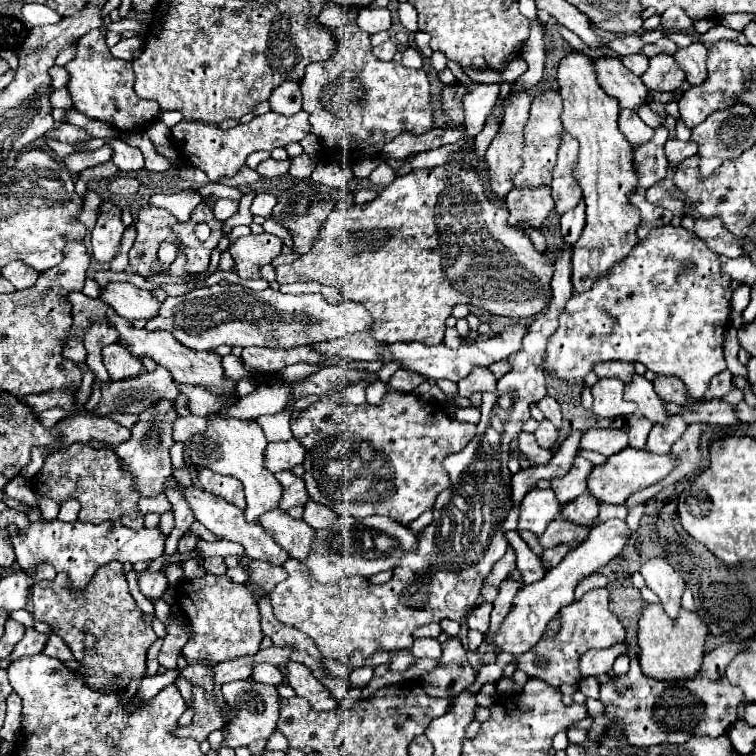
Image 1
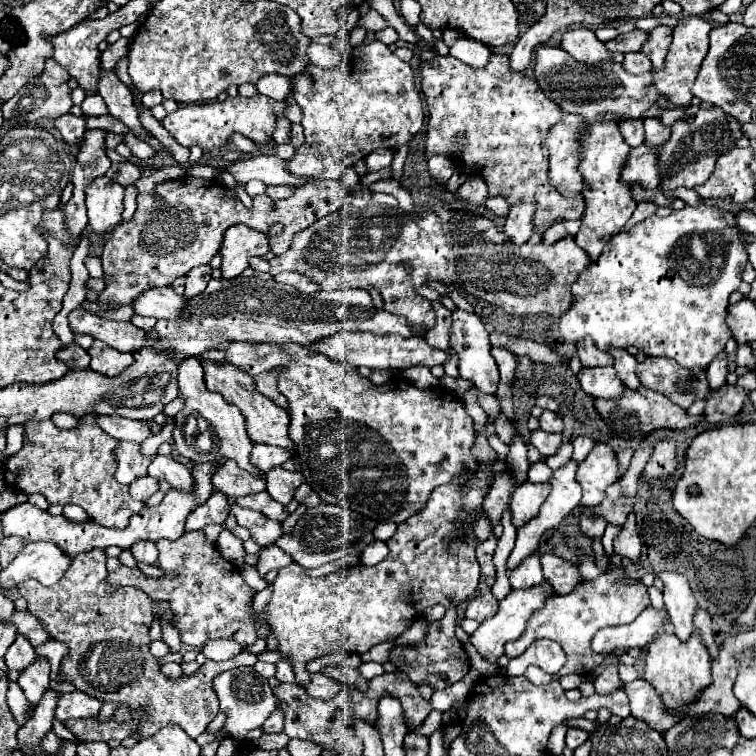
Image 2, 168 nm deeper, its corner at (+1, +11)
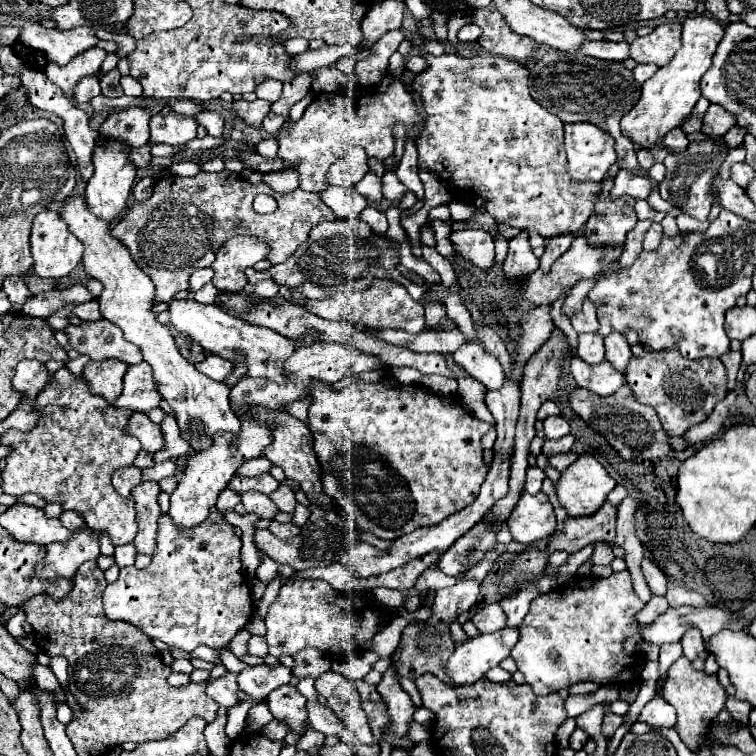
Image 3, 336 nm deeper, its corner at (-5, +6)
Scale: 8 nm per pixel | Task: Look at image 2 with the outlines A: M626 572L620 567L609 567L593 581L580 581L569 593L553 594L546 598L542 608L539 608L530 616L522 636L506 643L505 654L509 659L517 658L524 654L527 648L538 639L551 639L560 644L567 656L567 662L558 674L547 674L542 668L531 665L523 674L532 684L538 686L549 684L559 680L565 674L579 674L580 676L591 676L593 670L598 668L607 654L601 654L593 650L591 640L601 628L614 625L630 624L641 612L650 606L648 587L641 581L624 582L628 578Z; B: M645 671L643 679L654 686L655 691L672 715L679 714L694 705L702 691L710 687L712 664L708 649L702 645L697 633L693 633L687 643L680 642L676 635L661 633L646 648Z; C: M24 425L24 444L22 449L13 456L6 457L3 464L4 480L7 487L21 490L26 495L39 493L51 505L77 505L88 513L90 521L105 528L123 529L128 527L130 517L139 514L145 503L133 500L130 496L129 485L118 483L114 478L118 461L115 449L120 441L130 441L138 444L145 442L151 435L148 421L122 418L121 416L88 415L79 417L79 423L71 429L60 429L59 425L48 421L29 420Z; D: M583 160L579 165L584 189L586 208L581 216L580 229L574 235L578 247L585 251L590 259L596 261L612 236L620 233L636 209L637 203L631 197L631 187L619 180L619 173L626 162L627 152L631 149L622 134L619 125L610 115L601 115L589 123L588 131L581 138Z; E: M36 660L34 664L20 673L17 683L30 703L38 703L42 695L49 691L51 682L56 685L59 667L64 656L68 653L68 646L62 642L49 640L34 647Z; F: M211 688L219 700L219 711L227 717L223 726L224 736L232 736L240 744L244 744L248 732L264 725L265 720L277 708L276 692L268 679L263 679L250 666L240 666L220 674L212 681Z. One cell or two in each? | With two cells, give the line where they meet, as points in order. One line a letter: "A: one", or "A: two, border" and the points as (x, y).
A: one
B: one
C: two, border (97, 415), (96, 422), (119, 441)
D: one
E: two, border (37, 657), (42, 656), (48, 661), (50, 666), (49, 679), (51, 681)
F: one

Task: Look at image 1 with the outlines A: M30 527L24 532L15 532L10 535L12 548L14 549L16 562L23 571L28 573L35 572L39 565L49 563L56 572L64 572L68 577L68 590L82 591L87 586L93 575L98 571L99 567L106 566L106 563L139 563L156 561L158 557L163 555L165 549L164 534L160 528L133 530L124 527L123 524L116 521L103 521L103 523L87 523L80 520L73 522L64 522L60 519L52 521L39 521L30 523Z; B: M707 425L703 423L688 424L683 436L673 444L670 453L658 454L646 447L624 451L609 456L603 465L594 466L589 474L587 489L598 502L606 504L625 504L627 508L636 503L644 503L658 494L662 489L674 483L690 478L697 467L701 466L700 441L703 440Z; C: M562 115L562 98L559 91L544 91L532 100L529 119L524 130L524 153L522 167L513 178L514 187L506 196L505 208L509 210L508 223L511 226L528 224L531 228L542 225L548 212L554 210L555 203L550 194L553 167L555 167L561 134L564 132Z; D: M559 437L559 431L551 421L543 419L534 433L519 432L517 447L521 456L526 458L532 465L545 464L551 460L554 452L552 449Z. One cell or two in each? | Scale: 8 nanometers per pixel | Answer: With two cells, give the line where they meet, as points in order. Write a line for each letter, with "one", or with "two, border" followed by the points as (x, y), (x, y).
A: one
B: two, border (670, 452), (677, 457), (674, 469), (660, 481), (632, 493), (625, 503)
C: two, border (514, 186), (533, 186), (540, 183), (549, 186)
D: two, border (534, 433), (535, 441), (549, 450)

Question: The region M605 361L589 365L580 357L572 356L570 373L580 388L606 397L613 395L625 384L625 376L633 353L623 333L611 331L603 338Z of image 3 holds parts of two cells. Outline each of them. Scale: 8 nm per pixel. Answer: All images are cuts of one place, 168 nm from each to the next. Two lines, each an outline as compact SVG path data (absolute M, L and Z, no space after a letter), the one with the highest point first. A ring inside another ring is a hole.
M611 331L603 340L605 360L608 360L609 364L612 364L612 368L616 369L622 376L626 376L629 362L633 357L631 345L628 345L626 337L623 333Z
M572 356L569 368L580 388L593 391L601 397L613 395L625 384L625 376L612 368L608 360L598 365L589 365L580 357Z

